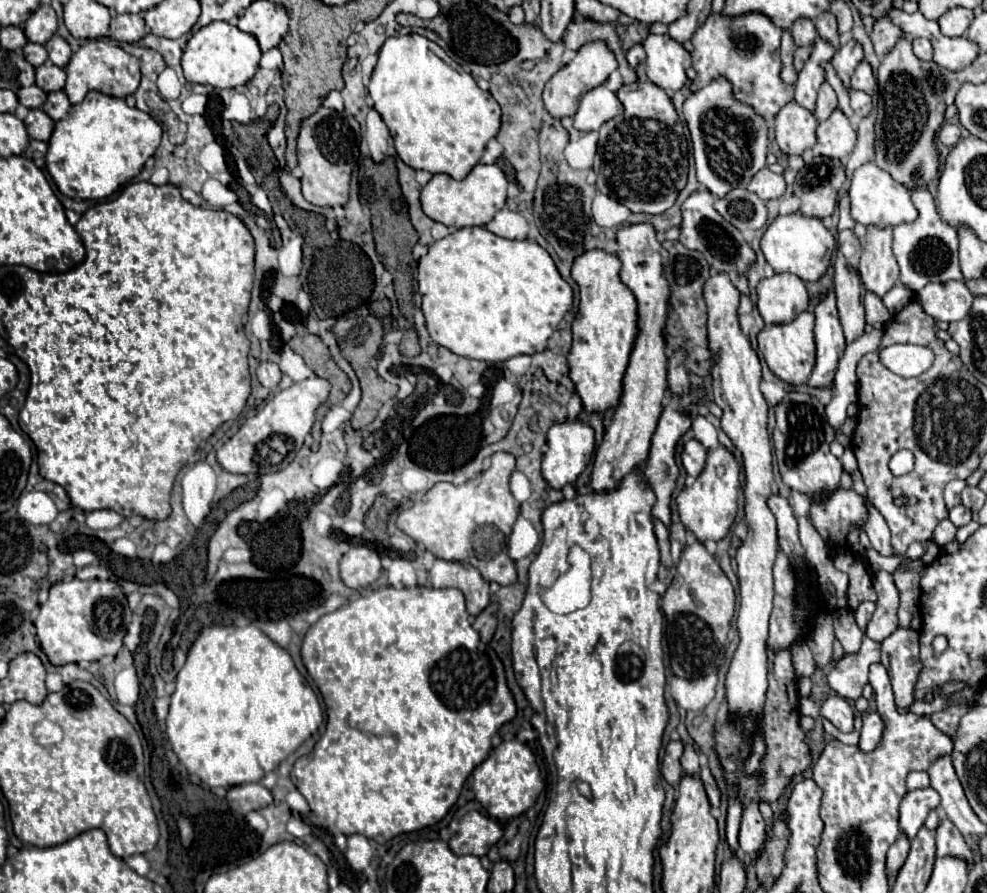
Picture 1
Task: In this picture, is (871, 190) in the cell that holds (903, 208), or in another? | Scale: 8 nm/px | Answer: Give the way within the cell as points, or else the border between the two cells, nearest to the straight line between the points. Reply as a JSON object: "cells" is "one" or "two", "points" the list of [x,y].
{"cells":"one","points":[[887,206]]}

